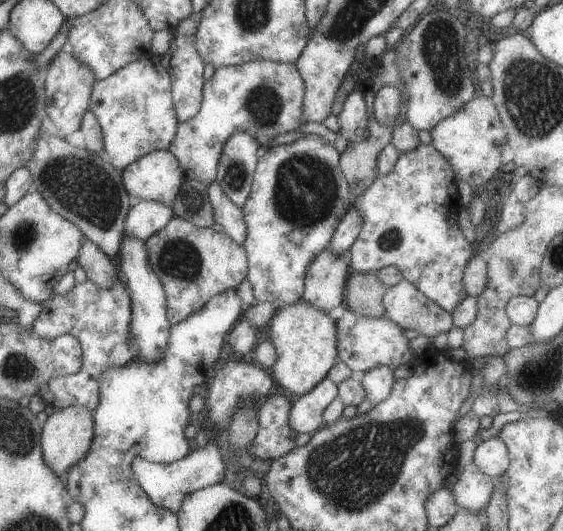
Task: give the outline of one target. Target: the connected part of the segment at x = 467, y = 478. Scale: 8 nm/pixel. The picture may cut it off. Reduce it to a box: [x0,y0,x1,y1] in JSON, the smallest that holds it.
[451,468,493,514]

